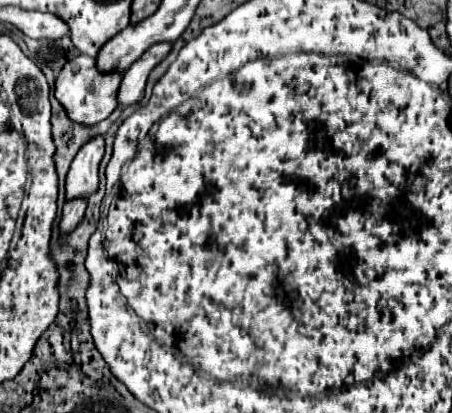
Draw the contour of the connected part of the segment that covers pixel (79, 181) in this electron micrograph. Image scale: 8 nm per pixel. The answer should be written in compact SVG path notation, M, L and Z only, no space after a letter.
M101 135L89 139L79 149L67 173L67 199L89 197L91 193L97 191L99 185L97 171L103 159L103 151L105 151L105 139Z

